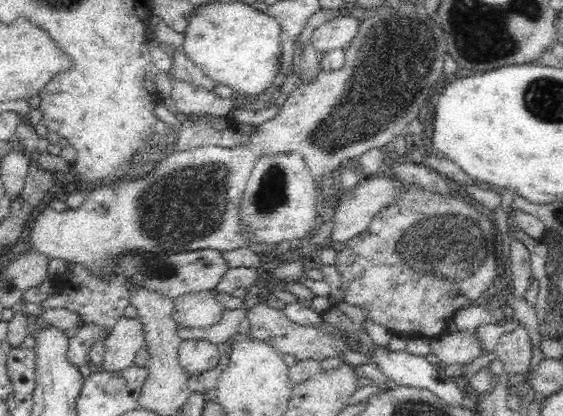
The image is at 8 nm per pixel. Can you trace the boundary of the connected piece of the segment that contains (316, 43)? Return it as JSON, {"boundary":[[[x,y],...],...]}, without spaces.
{"boundary":[[[340,16],[319,26],[312,34],[314,50],[323,55],[336,49],[346,49],[357,36],[361,21],[355,17]]]}

